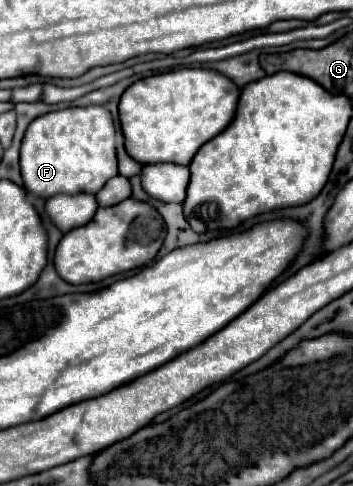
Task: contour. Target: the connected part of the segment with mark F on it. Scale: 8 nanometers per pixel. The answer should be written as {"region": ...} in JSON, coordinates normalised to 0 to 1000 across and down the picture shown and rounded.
{"region":[[[295,218],[187,222],[91,247],[57,305],[57,354],[74,395],[147,407],[159,399],[272,399],[334,358],[329,272]]]}

